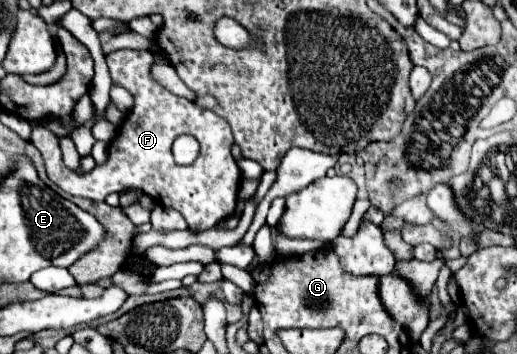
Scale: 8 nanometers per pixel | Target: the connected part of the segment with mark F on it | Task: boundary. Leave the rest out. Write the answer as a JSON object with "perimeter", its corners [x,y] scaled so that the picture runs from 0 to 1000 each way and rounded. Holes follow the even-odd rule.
{"perimeter":[[[224,141],[205,158],[217,232],[244,249],[259,271],[259,305],[232,356],[224,395],[209,418],[209,452],[186,469],[170,492],[147,492],[128,475],[120,429],[112,424],[112,390],[93,362],[77,356],[62,367],[62,407],[77,424],[89,458],[93,503],[139,554],[174,559],[197,571],[217,542],[271,537],[298,559],[306,576],[344,593],[368,650],[395,655],[414,644],[426,621],[453,605],[468,486],[445,435],[449,367],[441,345],[383,305],[375,288],[348,277],[290,220],[290,186],[298,153],[282,141]],[[344,379],[371,379],[387,401],[387,435],[368,469],[348,469],[333,446],[333,401]]]}

